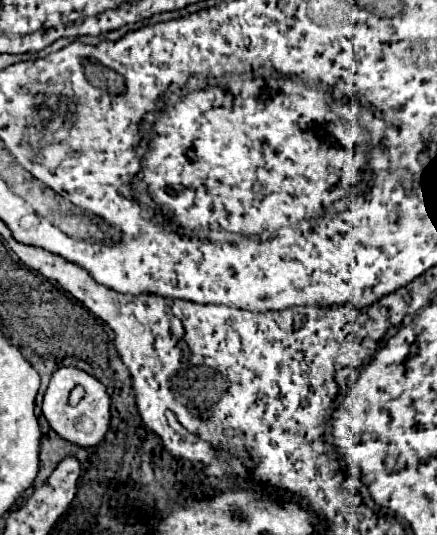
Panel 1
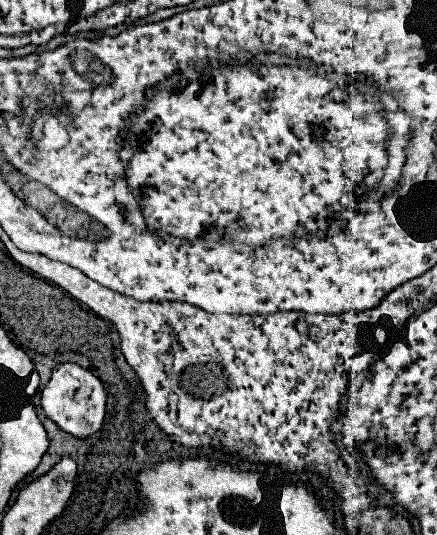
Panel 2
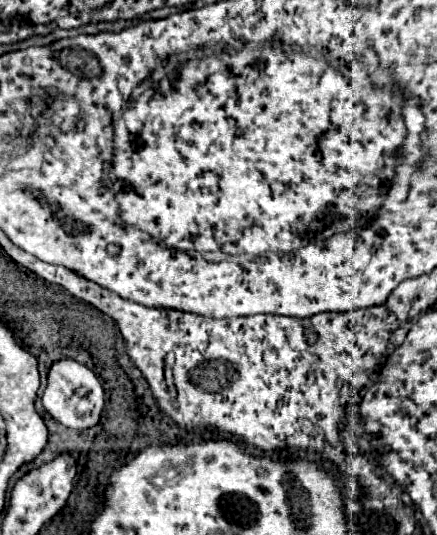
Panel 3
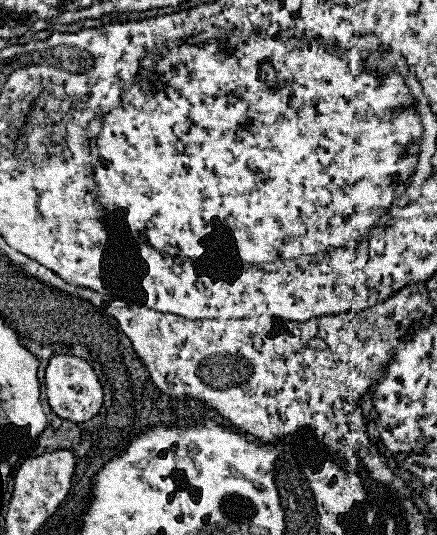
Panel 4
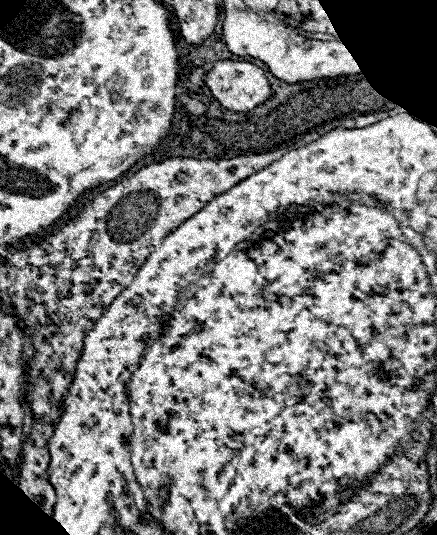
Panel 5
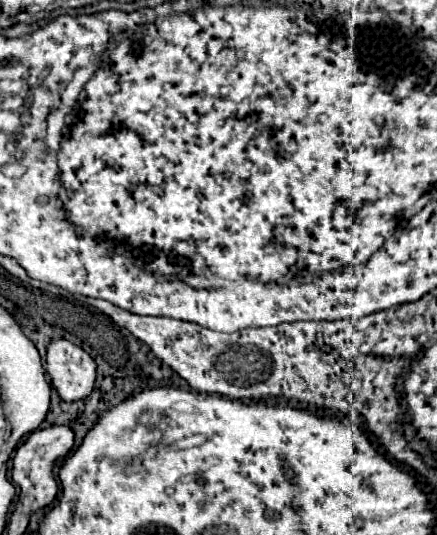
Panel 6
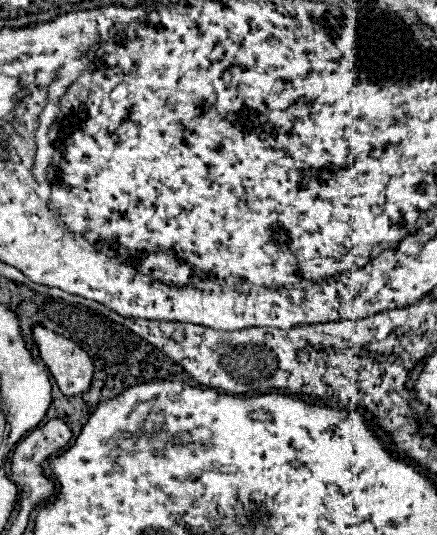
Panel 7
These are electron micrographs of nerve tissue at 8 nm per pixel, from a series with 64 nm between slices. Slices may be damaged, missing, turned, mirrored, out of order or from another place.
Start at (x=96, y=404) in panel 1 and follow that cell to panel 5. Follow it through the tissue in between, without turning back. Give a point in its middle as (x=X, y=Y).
(x=241, y=87)

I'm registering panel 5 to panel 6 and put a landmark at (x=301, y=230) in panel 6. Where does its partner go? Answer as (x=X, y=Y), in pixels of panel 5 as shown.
(x=190, y=354)

